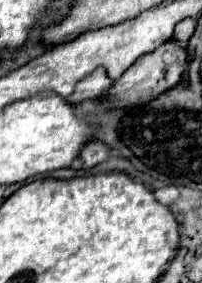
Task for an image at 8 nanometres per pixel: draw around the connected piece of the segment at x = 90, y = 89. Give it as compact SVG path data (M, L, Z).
M97 68L95 72L91 72L83 80L79 80L77 86L75 86L75 92L71 96L67 96L65 100L69 104L79 104L83 100L99 98L99 96L103 96L111 88L111 84L113 84L113 80L105 74L105 70L103 68Z

